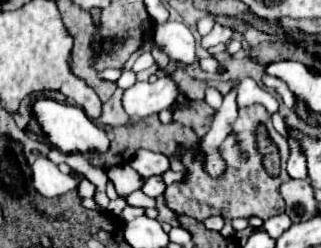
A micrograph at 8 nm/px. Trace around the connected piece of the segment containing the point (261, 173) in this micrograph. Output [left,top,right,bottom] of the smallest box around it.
[165,121,291,221]

